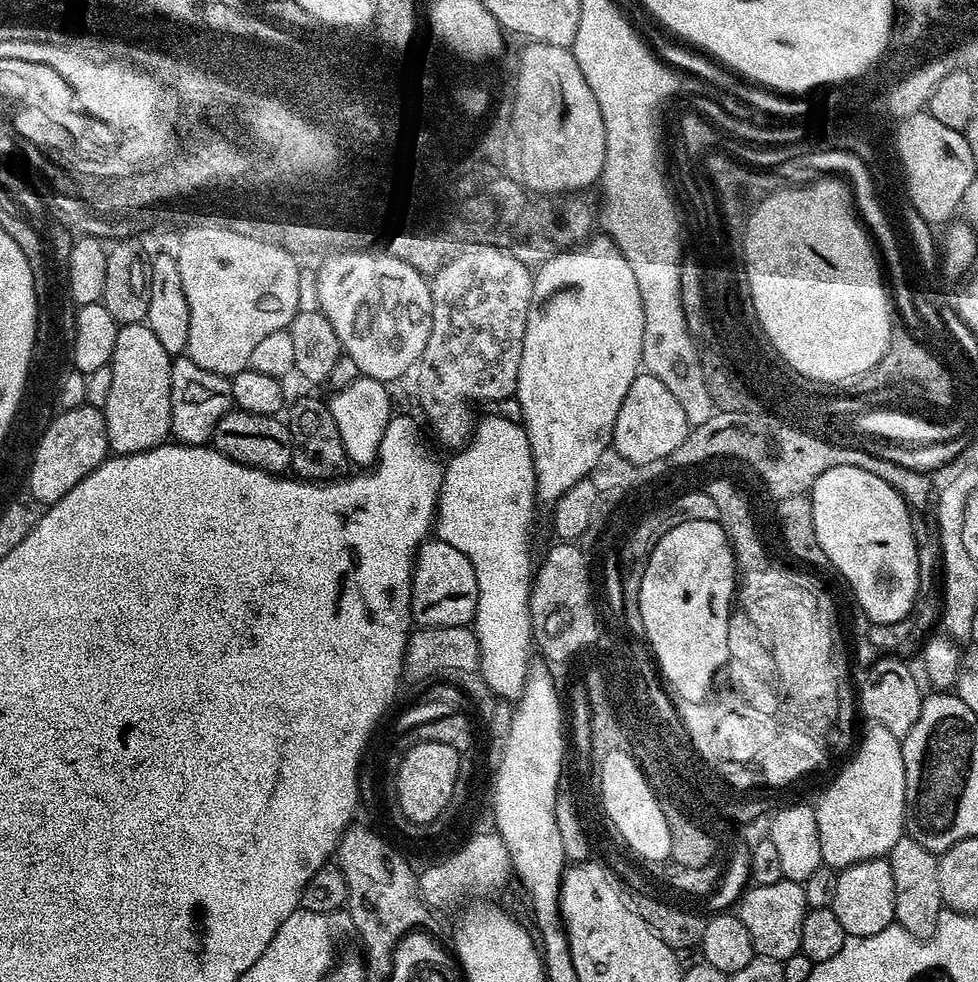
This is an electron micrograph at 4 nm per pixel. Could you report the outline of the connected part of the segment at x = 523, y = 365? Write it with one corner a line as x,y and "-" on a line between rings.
607,234
593,235
579,246
571,247
553,256
551,260
541,263
535,269
532,278
532,297
530,310
526,318
526,334
522,338
522,362
518,366
518,382
516,383
515,403
520,403
520,412
524,415
522,427
528,434
528,442
532,447
532,465
536,475
536,498
541,505
551,506
556,503
570,486
588,478
598,458
610,448
612,442
612,427
618,418
618,406
622,406
622,398
626,398
626,390
630,390
630,382
641,371
642,361
642,294
638,294
638,282
634,279
634,270
630,270
630,262
618,250
611,236

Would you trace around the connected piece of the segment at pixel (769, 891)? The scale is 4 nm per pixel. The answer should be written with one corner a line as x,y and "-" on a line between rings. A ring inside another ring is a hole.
779,880
773,882
771,886
762,886
757,884
749,887
747,891
740,896
738,900
738,915
742,926
746,926
746,930
750,933
750,942
754,946
756,955
765,956
766,958
778,958
784,961
790,958
796,952
800,951
800,943
802,942
802,922
805,914
808,913
809,907
806,902
806,894
804,893
803,884
795,884
793,880

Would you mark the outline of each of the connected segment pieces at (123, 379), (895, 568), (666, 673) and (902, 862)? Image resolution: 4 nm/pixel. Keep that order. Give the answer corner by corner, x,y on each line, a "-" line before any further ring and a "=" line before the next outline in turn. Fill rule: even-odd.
147,323
125,324
116,333
111,366
110,394
102,409
108,447
115,455
129,456
149,452
169,439
172,431
170,374
173,357
162,350
=
838,465
830,470
824,471
822,475
813,482
811,488
812,512
813,512
813,530
817,536
818,546
825,552
829,565
832,568
836,567
835,575
848,586
852,591
852,596
856,599
856,604
869,616
869,621
872,624
897,624
902,622
908,616
911,616
917,603
918,597
921,595
920,587
920,563
918,562
918,550
916,549
916,539
912,533
912,522
914,519
913,513
910,514
910,505
904,500
898,492
894,491
891,486
887,485
883,480
875,477
873,474
868,474
865,470
860,470
852,465
=
682,522
674,526
654,546
642,574
642,619
648,623
650,643
656,644
660,663
656,666
659,675
665,681
674,676
688,676
688,696
704,696
716,664
724,660
724,612
728,612
728,588
738,587
738,569
736,556
732,551
732,541
725,534
723,527
710,522
-
662,660
670,664
662,666
=
905,834
894,842
886,859
894,874
895,923
901,924
914,938
928,940
934,934
944,908
942,890
938,890
937,853
926,850
926,846
922,846
913,836

